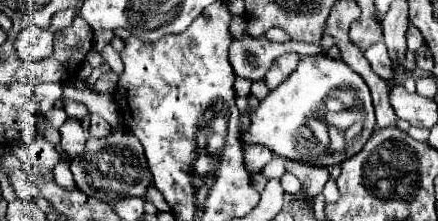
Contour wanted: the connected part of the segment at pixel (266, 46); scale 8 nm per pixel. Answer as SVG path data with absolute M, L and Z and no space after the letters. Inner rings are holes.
M245 34L233 40L229 48L229 62L237 76L249 80L263 80L267 70L279 56L293 52L307 56L307 54L319 54L321 48L317 44L307 44L297 40L275 43L264 36L253 37Z

